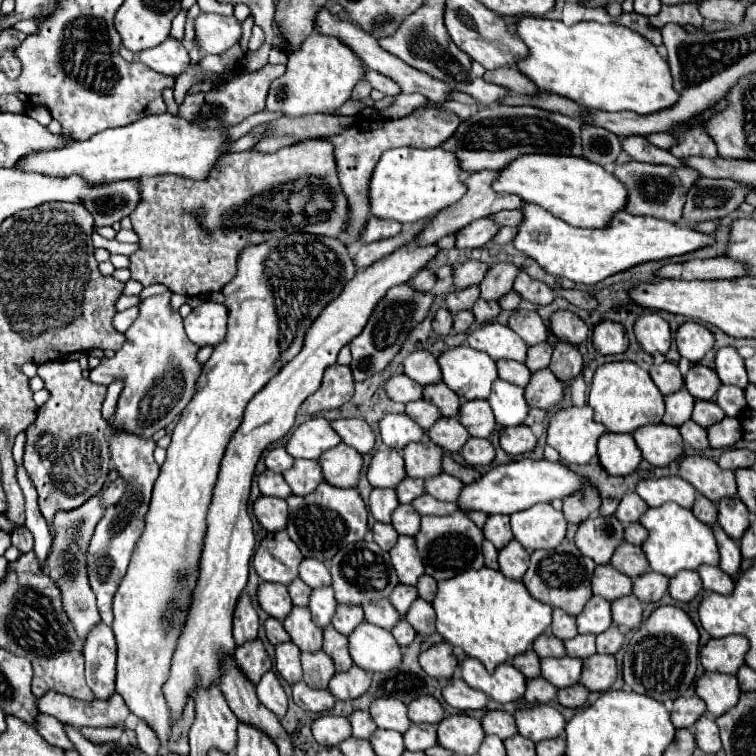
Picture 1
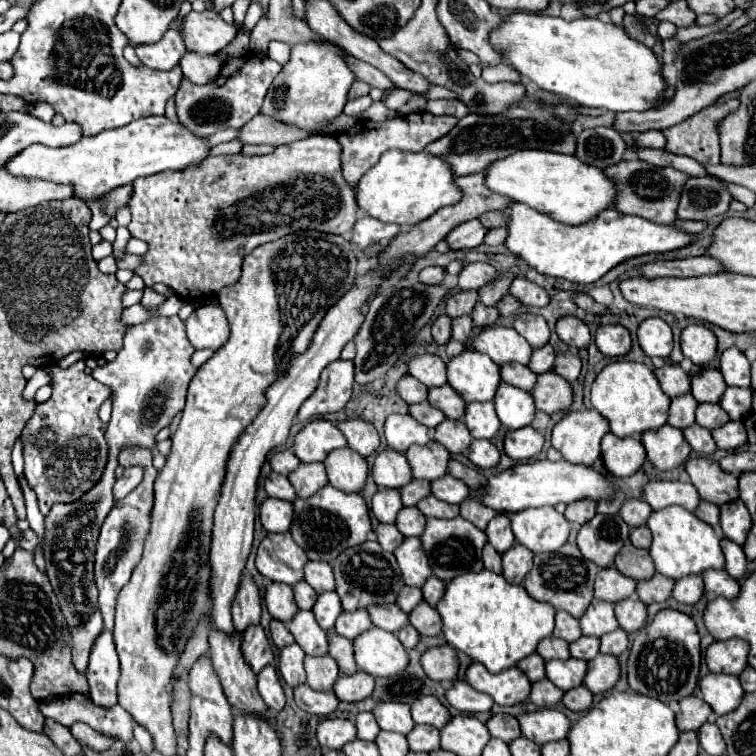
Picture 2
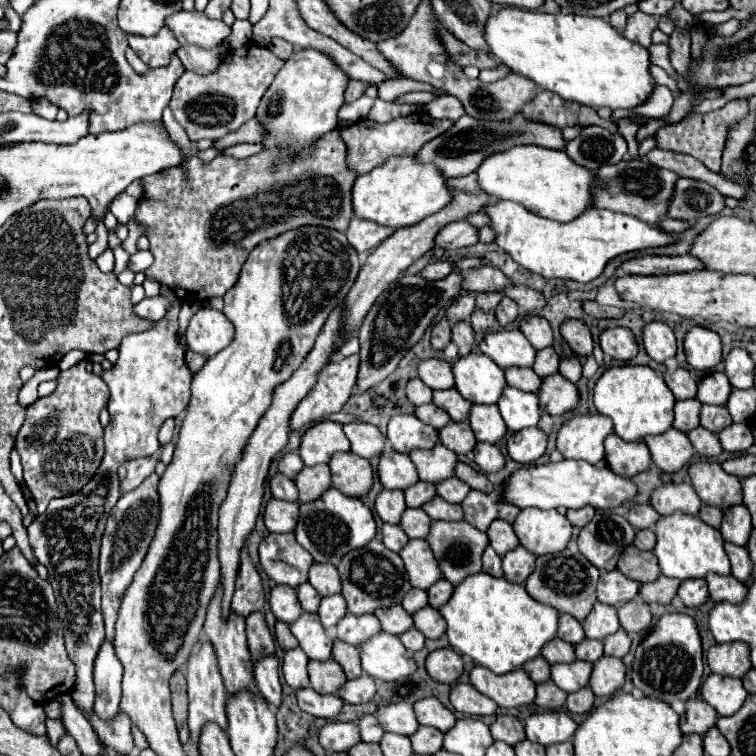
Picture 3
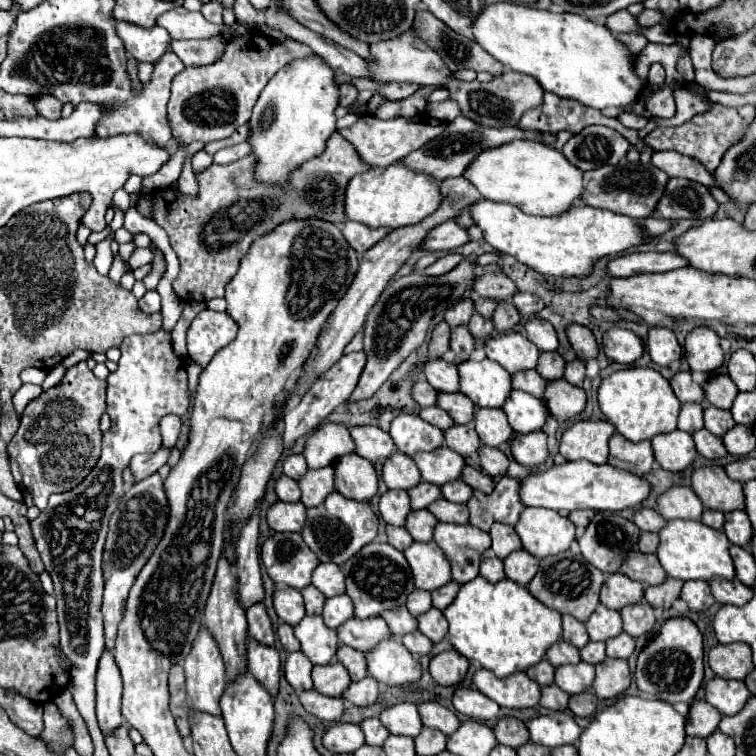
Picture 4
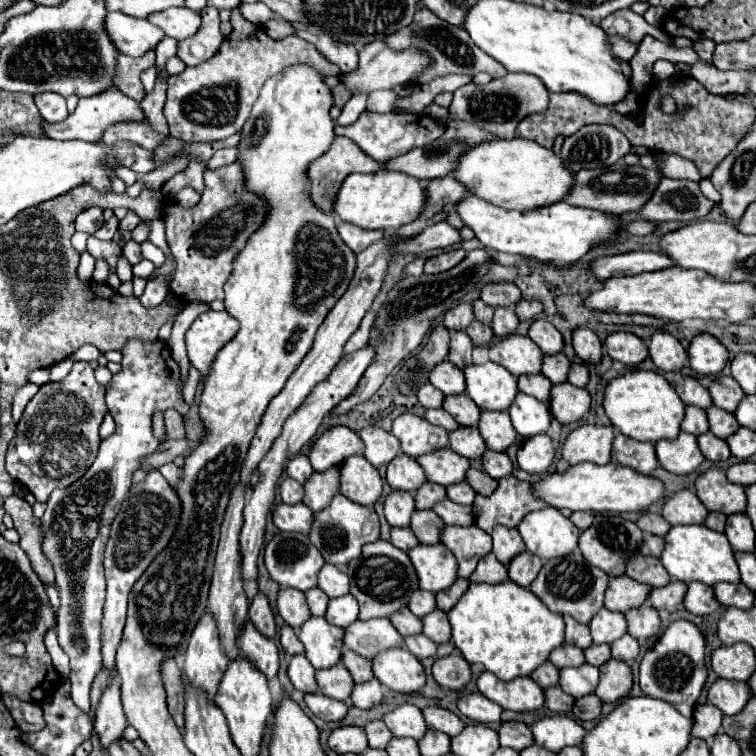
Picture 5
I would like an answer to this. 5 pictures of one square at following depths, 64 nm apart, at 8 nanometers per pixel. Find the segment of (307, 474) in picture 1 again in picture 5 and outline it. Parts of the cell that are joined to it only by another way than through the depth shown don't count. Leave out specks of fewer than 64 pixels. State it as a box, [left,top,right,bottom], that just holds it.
[304,468,340,510]

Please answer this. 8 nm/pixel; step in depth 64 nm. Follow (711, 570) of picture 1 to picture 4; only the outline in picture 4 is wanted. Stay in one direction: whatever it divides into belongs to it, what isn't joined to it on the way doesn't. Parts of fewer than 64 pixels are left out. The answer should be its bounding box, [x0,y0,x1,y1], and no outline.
[710,580,752,606]

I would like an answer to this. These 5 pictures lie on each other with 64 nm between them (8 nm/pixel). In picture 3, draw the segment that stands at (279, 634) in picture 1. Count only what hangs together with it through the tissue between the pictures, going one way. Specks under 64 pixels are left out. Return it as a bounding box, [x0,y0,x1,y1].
[274,622,298,650]

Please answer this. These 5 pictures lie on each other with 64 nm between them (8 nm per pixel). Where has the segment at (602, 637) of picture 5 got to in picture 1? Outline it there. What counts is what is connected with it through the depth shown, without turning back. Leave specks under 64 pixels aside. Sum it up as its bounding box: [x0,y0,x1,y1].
[576,596,612,634]

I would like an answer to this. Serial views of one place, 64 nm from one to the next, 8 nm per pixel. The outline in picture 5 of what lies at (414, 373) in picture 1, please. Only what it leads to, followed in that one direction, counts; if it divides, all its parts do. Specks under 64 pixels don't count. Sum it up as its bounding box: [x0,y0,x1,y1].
[430,360,464,394]

